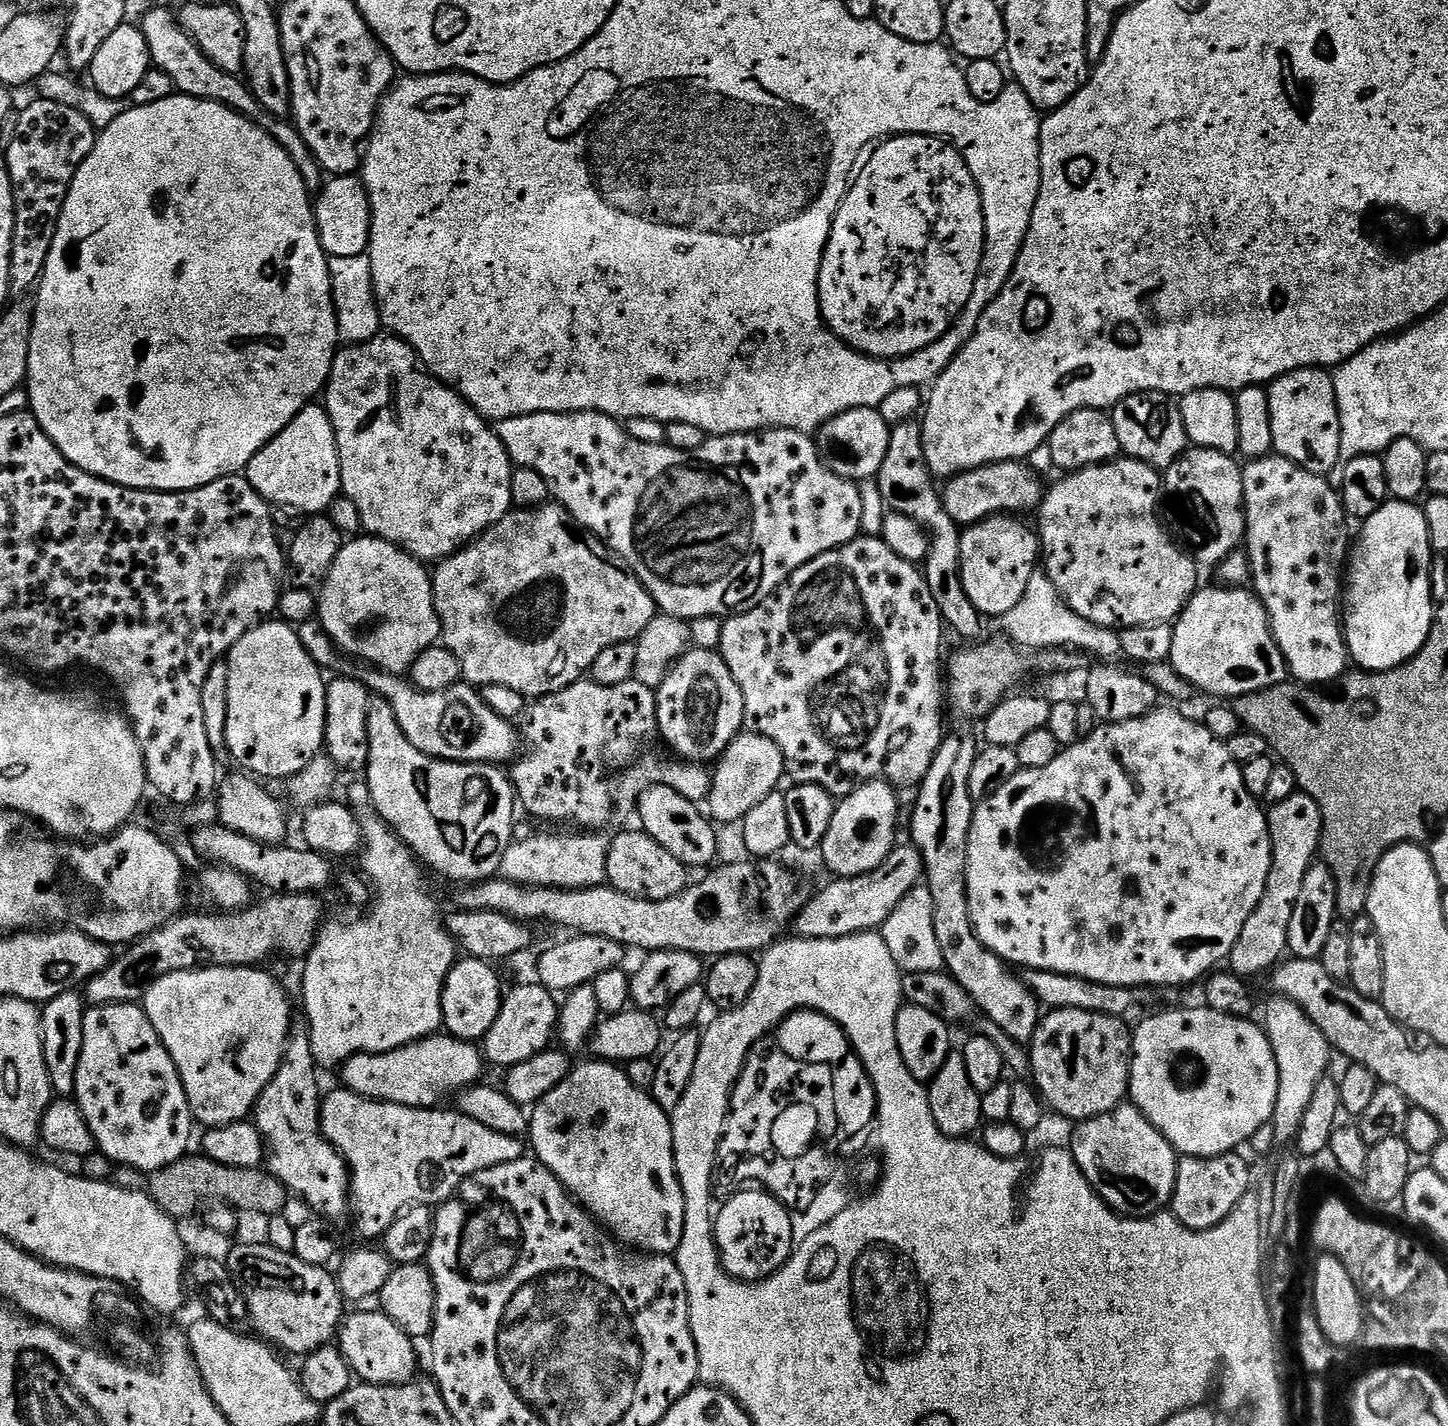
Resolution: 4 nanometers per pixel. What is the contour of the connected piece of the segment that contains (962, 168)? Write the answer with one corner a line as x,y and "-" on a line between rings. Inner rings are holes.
896,140
896,144
888,144
884,152
878,153
876,160
872,160
872,164
867,165
863,175
859,175
853,181
848,189
848,203
844,206
843,212
834,212
834,214
837,217
835,236
832,236
832,242
827,244
824,251
818,281
820,314
824,318
825,325
849,348
855,348
857,352
877,358
908,356
942,338
959,316
960,311
964,309
966,302
970,302
970,290
974,290
974,282
978,278
984,253
984,213
980,191
966,162
961,158
960,151
950,143
936,144
936,140
-
959,220
960,240
948,240
952,236
952,224
958,223

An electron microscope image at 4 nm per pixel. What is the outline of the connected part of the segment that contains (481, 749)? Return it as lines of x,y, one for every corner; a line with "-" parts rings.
319,619
302,622
298,631
302,646
321,669
362,682
367,686
369,693
388,701
394,710
398,726
415,750
420,750
422,754
432,756
436,760
456,761
462,764
504,766
517,759
522,740
517,729
516,732
512,729
513,721
504,720
498,714
494,714
494,710
486,706
483,695
473,685
457,682
446,690
423,692
403,675
384,672
381,668
374,668
371,664
357,662
352,658
342,658

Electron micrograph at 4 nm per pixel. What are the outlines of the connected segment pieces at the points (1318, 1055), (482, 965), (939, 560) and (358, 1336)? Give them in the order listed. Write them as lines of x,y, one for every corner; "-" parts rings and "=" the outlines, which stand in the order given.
1276,996
1264,1008
1262,1027
1268,1034
1268,1041
1278,1062
1278,1098
1274,1102
1274,1114
1270,1123
1277,1141
1291,1141
1302,1126
1302,1117
1318,1082
1325,1079
1328,1068
1330,1045
1327,1038
1310,1022
1307,1014
1295,1002
1285,996
=
460,958
452,965
444,980
440,1003
447,1035
454,1036
457,1040
480,1042
490,1026
494,1026
494,1018
498,1018
500,1013
502,991
500,992
500,976
492,968
495,967
489,961
475,958
=
911,419
891,425
890,446
886,446
886,458
882,458
880,472
874,477
874,485
876,484
881,498
889,504
887,507
891,511
912,519
927,536
928,554
922,561
926,586
930,586
930,595
938,605
945,625
951,631
953,628
958,635
965,636
965,641
972,642
981,635
979,632
983,630
985,621
974,602
970,602
966,586
962,582
962,528
954,518
950,518
944,508
941,493
932,483
933,477
920,451
920,424
=
383,1310
345,1315
338,1333
340,1355
352,1369
355,1379
365,1384
407,1384
417,1375
416,1348
413,1337
407,1336

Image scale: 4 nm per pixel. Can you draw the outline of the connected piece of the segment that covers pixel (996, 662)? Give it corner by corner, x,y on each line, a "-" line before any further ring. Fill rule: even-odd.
1007,638
969,643
960,648
946,664
946,700
960,716
968,720
983,721
1005,696
1015,693
1020,680
1031,676
1052,676
1055,672
1076,672
1086,660
1085,653
1070,648
1021,648

